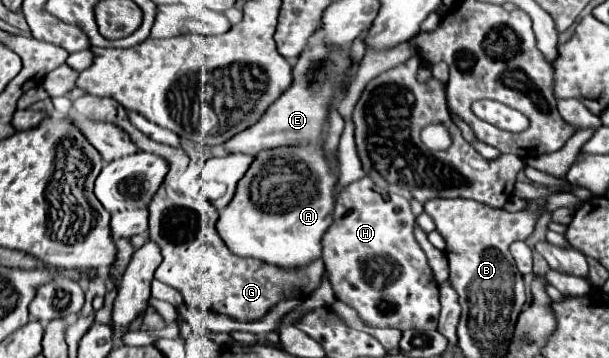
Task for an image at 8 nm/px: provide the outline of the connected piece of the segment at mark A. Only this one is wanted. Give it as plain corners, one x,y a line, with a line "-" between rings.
285,146
277,150
265,150
257,154
249,174
237,184
233,200
225,206
217,220
217,232
227,244
227,248
243,258
261,258
263,262
283,266
283,268
301,268
317,258
321,258
321,238
333,222
335,206
335,186
337,174
333,164
325,158
323,148
315,146

